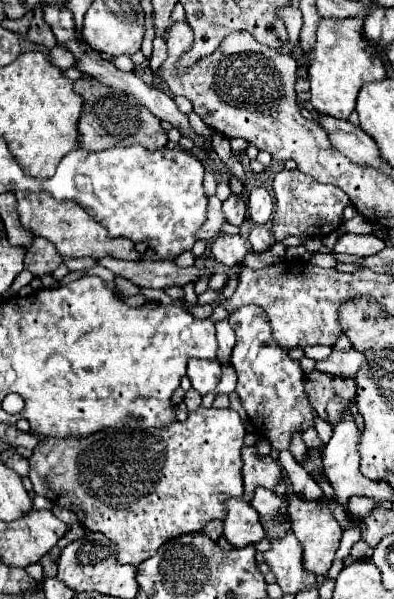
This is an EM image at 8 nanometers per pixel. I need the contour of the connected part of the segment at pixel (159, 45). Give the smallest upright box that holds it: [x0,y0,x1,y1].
[149,36,167,74]

